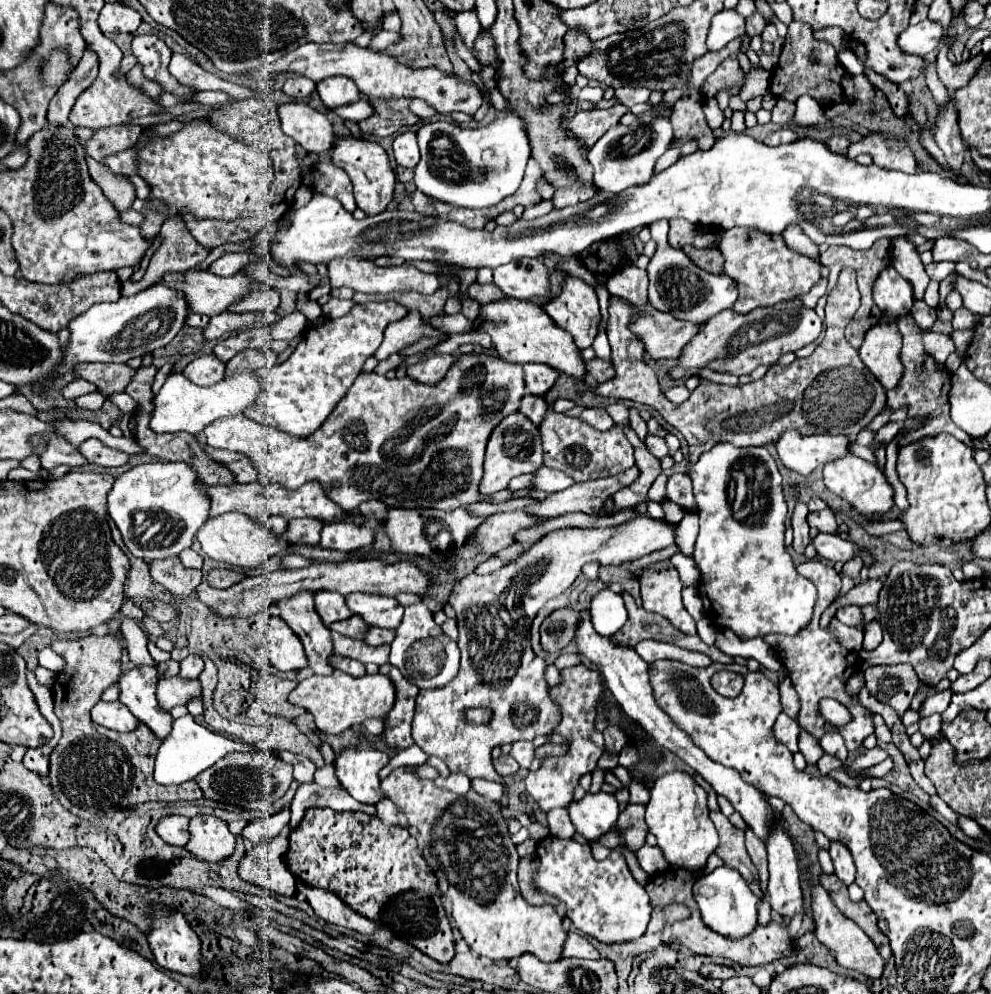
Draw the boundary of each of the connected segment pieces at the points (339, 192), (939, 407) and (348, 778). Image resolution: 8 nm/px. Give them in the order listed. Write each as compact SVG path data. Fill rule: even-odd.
M322 161L322 163L314 165L312 173L316 175L314 177L316 191L338 199L344 205L344 209L350 213L356 209L356 201L352 195L352 183L350 183L346 171L342 171L340 167L334 167L332 163Z
M910 315L900 319L900 333L904 337L904 347L902 347L902 363L904 363L904 375L898 381L898 385L894 389L888 391L888 405L892 409L898 409L902 405L908 407L908 417L928 417L928 423L910 431L908 435L904 435L900 439L898 445L902 443L910 443L910 439L920 439L920 435L938 435L942 431L952 433L956 439L966 441L970 447L970 437L966 433L962 433L950 419L950 405L948 405L948 391L950 391L950 373L946 371L944 365L936 363L934 359L930 359L928 353L924 353L922 349L922 341L920 341L920 327L914 323L914 319Z
M344 747L336 753L334 773L340 785L362 803L378 803L384 799L380 791L378 771L390 763L390 755L376 749L364 747Z

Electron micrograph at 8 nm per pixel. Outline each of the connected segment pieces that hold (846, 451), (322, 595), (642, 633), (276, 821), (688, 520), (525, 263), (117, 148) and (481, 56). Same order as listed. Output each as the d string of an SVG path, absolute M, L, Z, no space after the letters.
M786 431L778 443L782 463L802 475L812 473L816 467L850 455L850 439L846 435L812 435L802 437L798 431Z
M316 591L314 601L316 601L316 611L326 625L352 615L344 603L344 597L338 595L336 591Z
M622 593L622 599L624 599L624 605L628 609L628 621L616 633L616 637L614 637L616 643L624 643L624 645L634 647L642 639L654 639L654 641L664 641L664 643L678 645L682 649L706 653L708 657L712 657L712 661L732 663L732 657L724 655L718 647L708 647L700 637L688 637L686 633L682 633L676 627L672 627L668 623L668 619L664 619L662 615L648 613L646 609L638 607L634 603L632 595Z
M284 807L280 813L274 813L270 817L266 817L266 819L250 821L244 827L242 835L250 843L260 843L260 841L268 841L268 839L276 837L288 825L290 825L290 807Z
M686 513L686 517L680 521L680 529L678 529L678 549L684 555L692 555L692 547L694 547L694 539L698 535L698 515L696 513Z
M520 257L494 269L494 283L510 297L532 301L550 297L552 271L540 257Z
M118 125L118 127L106 127L106 129L98 129L86 143L86 153L96 159L96 161L104 161L108 155L112 153L120 153L126 151L130 147L136 145L138 137L142 133L140 125Z
M484 33L482 37L476 39L474 43L474 51L476 51L476 59L480 63L490 63L496 67L496 53L494 53L494 41L490 39L490 33Z

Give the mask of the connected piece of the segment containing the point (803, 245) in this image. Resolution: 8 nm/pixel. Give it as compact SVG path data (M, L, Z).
M798 225L786 227L786 231L782 233L782 237L784 237L786 245L788 245L792 251L804 253L804 255L808 255L808 257L818 257L818 255L820 255L820 253L818 253L818 245L812 243Z

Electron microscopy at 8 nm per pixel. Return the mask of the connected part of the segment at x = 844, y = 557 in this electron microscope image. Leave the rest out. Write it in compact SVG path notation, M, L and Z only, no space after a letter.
M818 533L818 537L812 541L818 555L836 563L836 561L842 561L846 563L848 559L854 559L854 557L860 557L864 561L864 567L874 567L876 563L876 557L872 555L870 549L866 547L860 547L858 543L852 543L848 539L842 539L840 535L828 535L828 533Z

